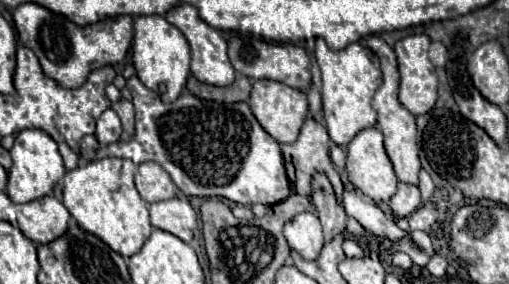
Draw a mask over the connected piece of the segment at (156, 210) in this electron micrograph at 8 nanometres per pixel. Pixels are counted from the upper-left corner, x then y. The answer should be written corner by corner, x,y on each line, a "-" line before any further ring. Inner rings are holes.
170,198
170,200
150,204
148,212
150,212
150,224
154,228
166,230
184,242
192,240
198,218
196,218
196,212
190,206
190,202

